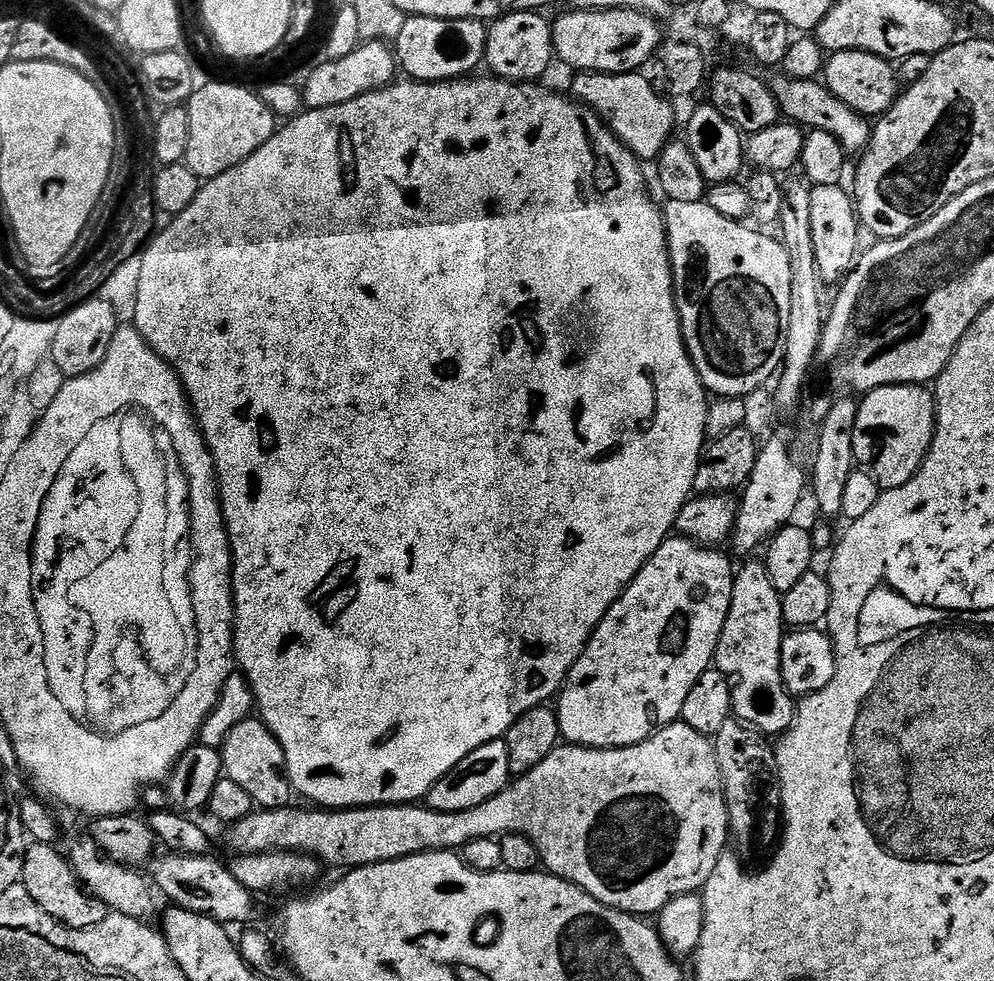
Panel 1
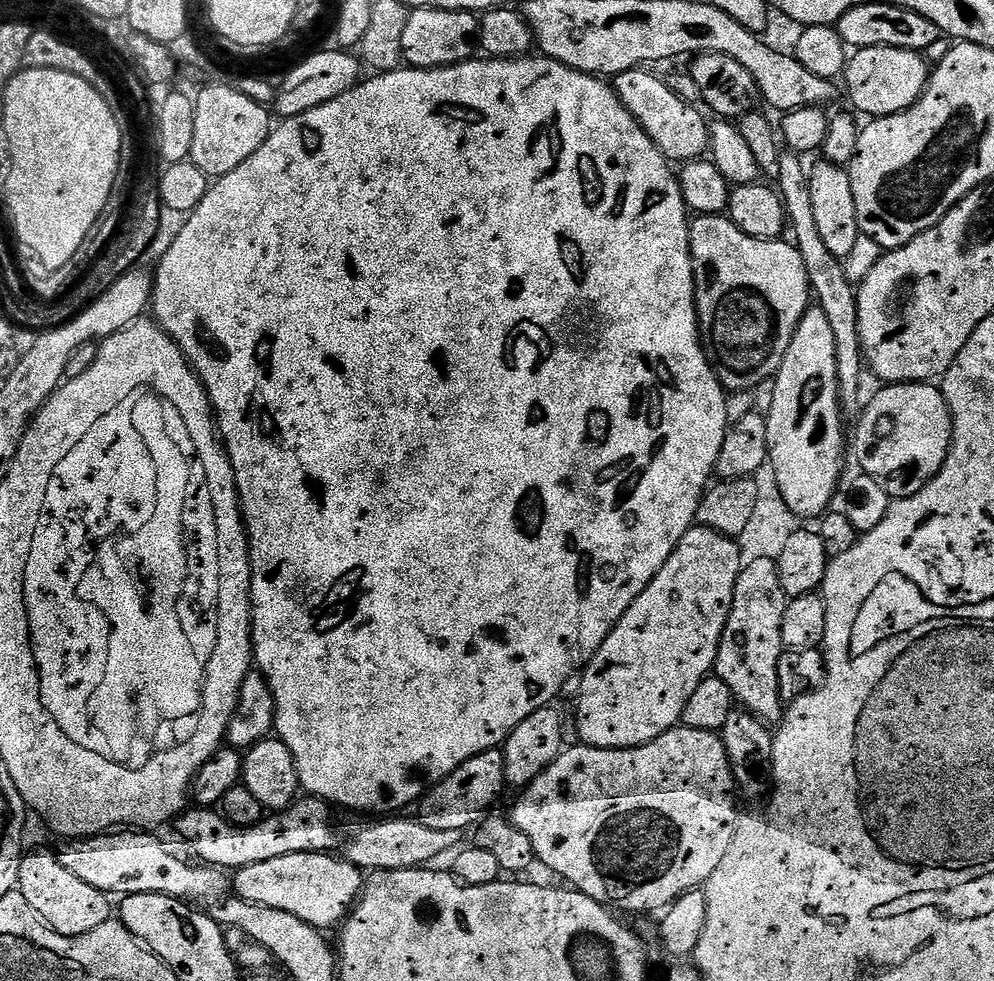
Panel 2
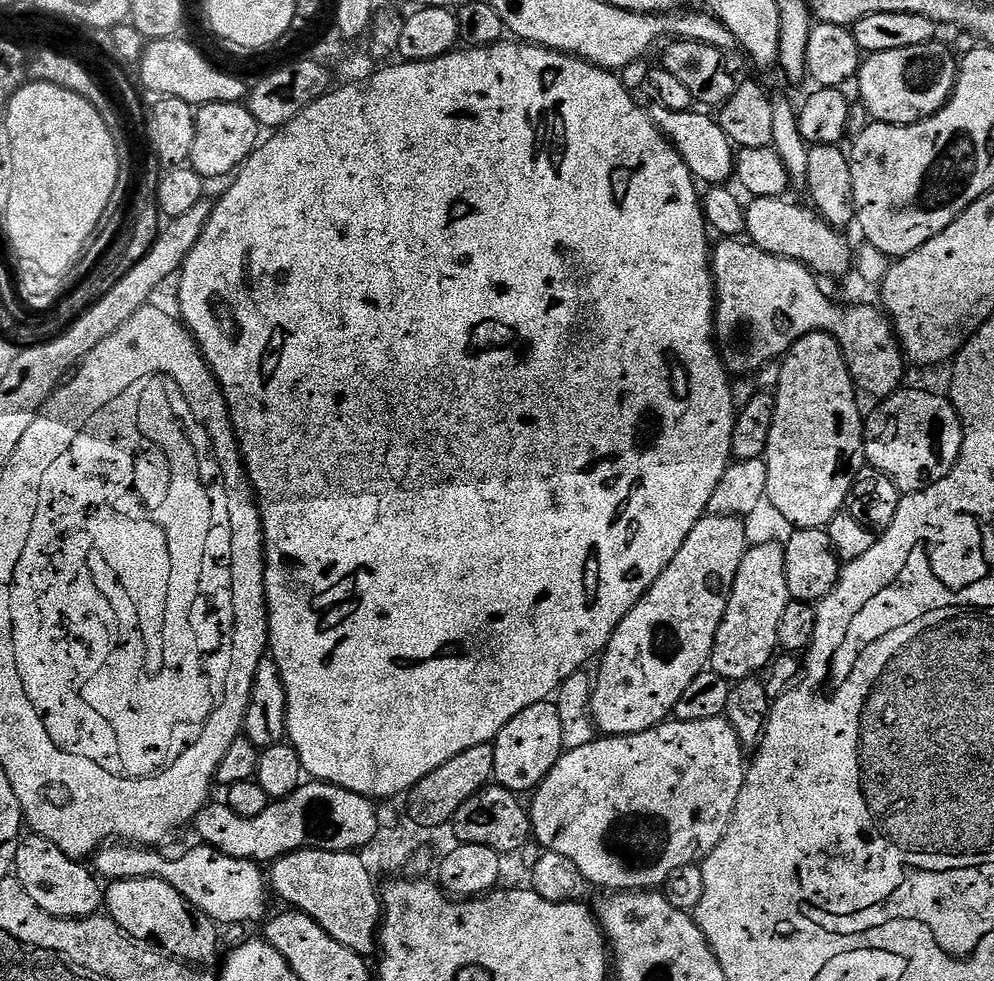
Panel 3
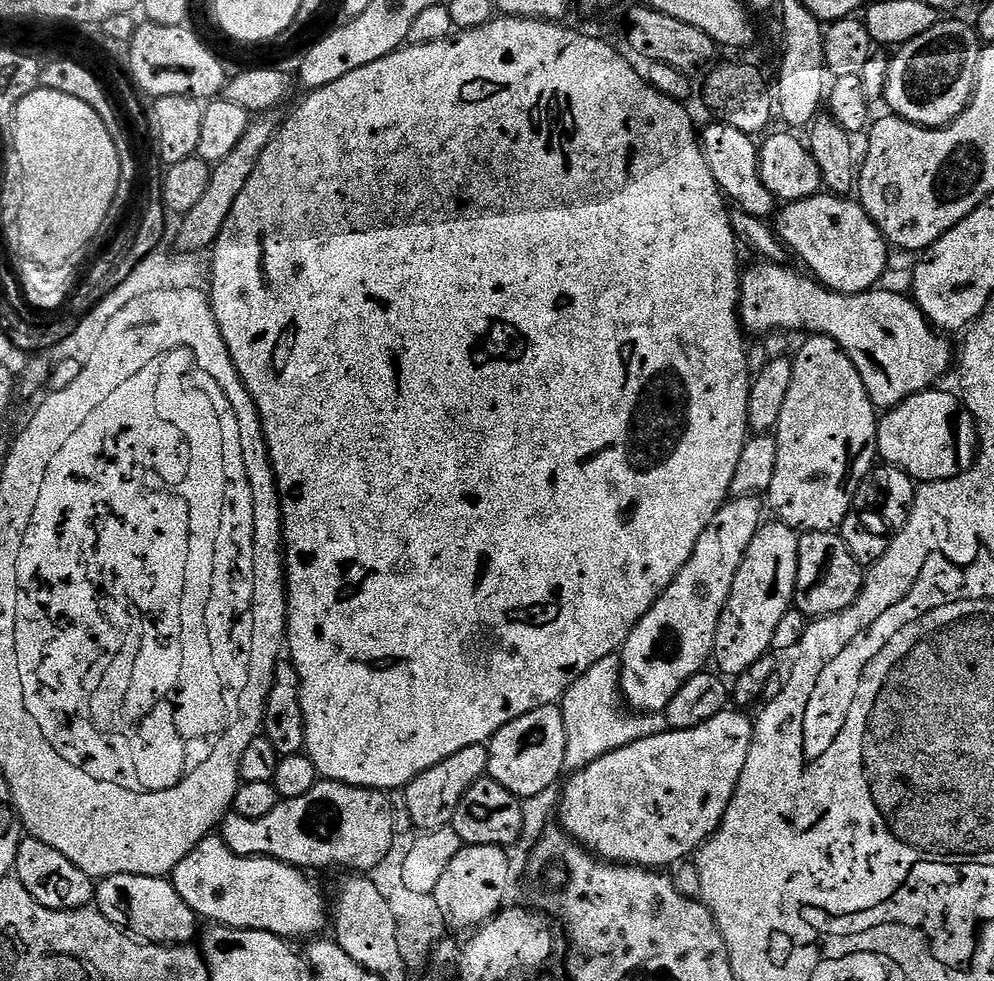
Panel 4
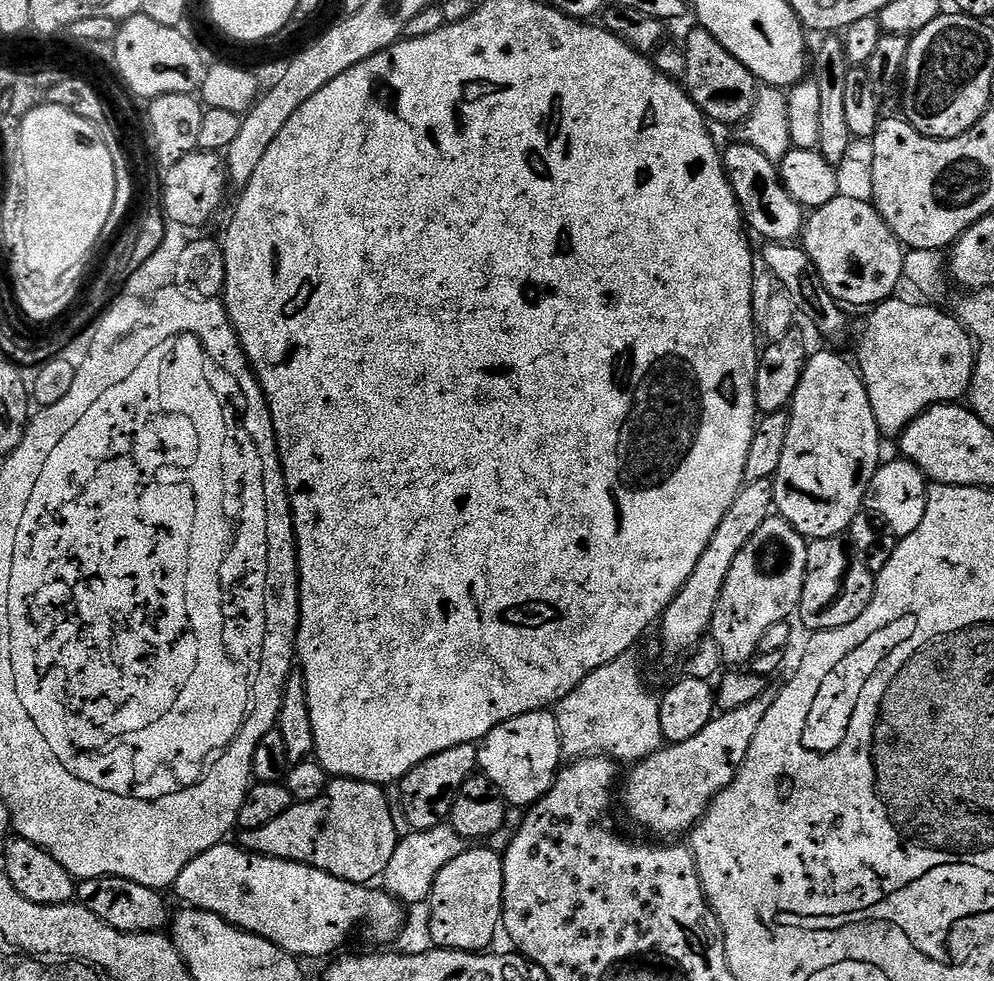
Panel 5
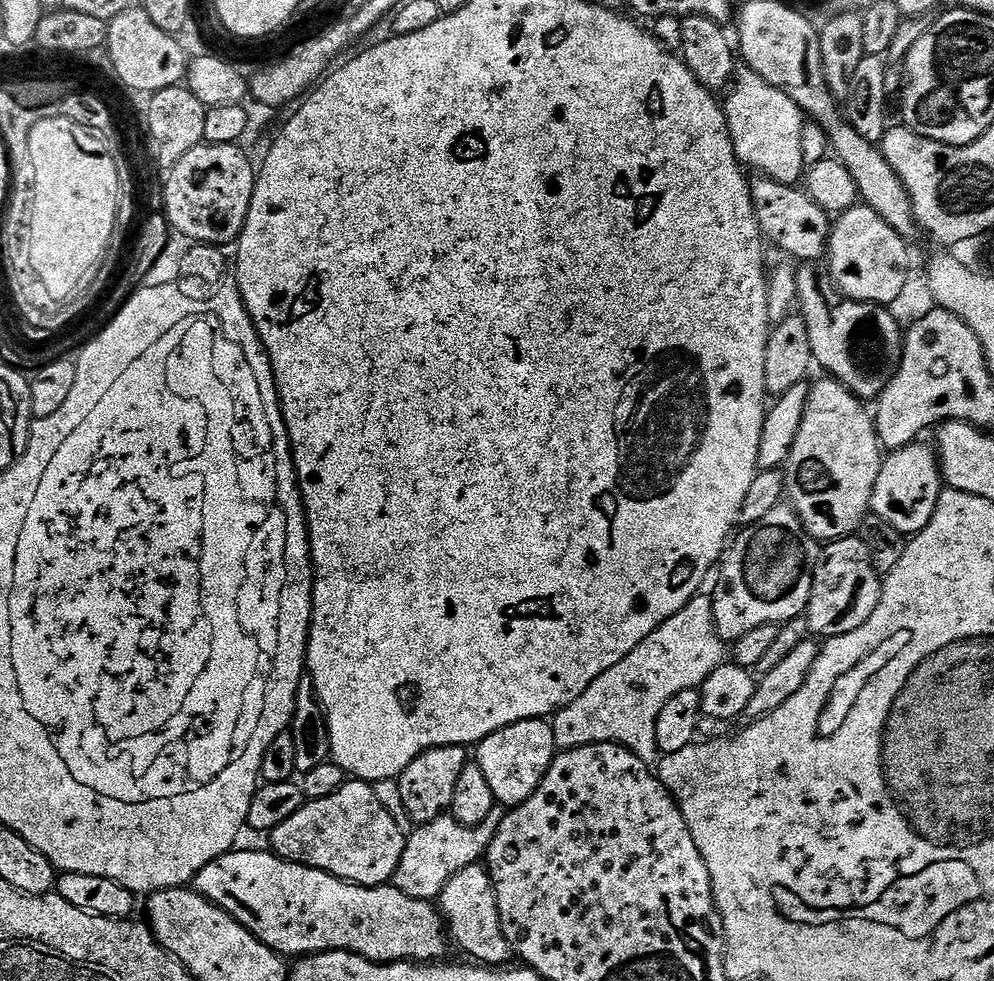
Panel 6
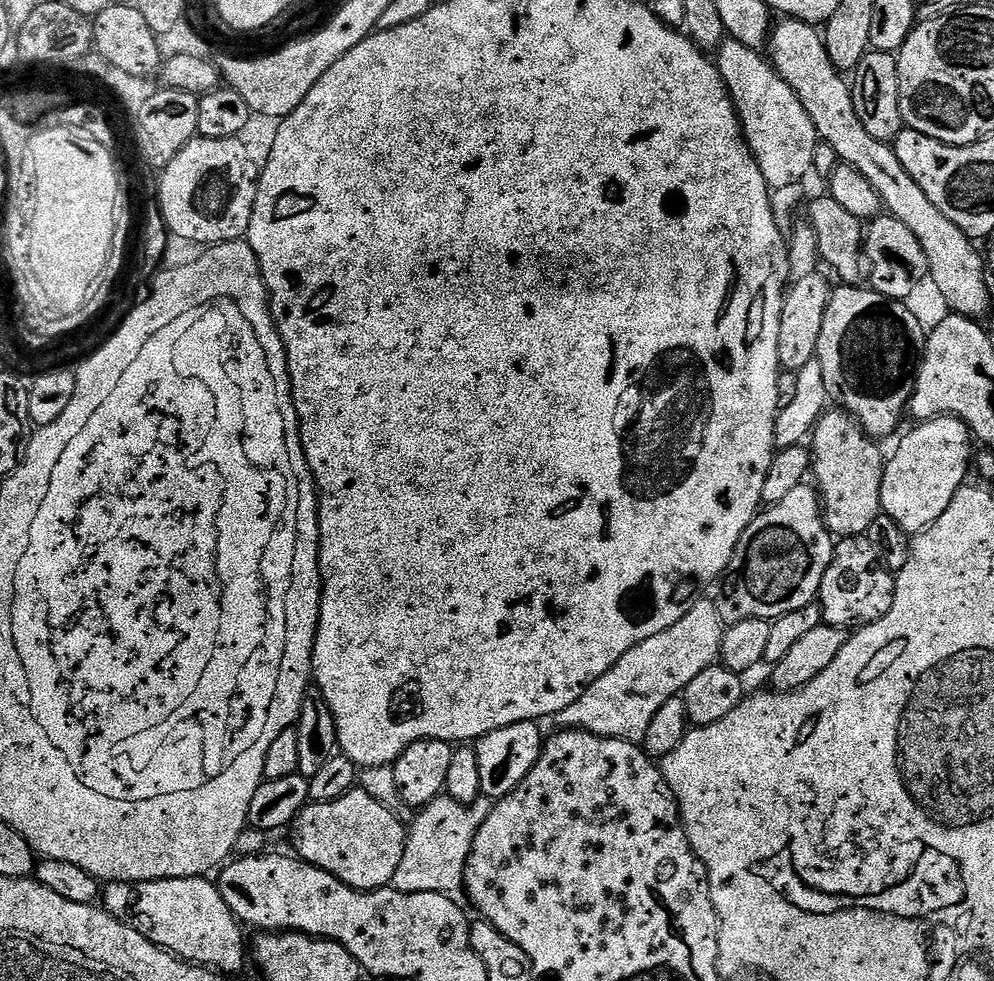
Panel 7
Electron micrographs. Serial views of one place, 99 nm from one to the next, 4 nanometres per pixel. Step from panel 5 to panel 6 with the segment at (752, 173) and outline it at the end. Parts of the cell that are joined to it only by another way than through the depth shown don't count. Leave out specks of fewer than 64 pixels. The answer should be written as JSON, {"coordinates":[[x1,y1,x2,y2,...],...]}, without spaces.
{"coordinates":[[757,175,751,181,751,185,754,210,760,223,763,239,769,245,777,244,782,251,797,256,797,261,823,261,828,250,829,213,824,212,822,206,813,202,807,191,795,192,798,190,793,185,780,184,769,176]]}

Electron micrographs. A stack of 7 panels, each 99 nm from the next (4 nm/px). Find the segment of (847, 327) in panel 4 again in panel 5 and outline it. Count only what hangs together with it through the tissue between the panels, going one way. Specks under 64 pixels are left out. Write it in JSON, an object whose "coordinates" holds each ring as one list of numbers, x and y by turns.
{"coordinates":[[889,298,875,305,856,332,855,363,868,391,870,406,874,410,874,422,878,422,878,430,884,438,899,437,900,433,908,429,910,422,914,422,914,418,936,404,963,401,963,396,965,399,972,387,972,371,976,365,973,337,955,315,947,316,928,302,911,304,908,300,896,299]]}

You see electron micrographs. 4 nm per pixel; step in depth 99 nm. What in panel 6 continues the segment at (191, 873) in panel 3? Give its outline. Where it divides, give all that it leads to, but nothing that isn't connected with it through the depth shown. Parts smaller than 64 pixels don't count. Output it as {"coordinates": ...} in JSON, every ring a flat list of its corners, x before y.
{"coordinates":[[233,850,202,866,194,881,195,891,226,910,250,934,285,957,299,958,313,952,353,952,379,964,393,964,396,960,440,962,447,957,444,955,448,944,450,948,450,937,440,909,433,901,408,897,388,884,379,884,377,888,347,884,317,868,283,860,271,850,240,851]]}

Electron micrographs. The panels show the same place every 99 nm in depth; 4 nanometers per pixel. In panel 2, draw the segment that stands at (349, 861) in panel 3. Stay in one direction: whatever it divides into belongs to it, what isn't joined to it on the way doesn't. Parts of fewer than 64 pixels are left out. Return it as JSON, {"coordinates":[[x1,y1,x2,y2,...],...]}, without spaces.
{"coordinates":[[295,852,237,869,232,876,232,890,239,899,270,906,271,909,286,910,302,918,308,925,329,930,332,926,339,927,351,915,363,888,363,881,363,871,354,867,346,858,338,860,328,852]]}

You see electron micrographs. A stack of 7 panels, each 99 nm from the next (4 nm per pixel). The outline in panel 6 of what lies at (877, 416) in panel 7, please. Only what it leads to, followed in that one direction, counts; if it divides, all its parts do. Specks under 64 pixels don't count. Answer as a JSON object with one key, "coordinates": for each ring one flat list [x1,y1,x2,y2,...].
{"coordinates":[[801,263,796,274,798,312,810,334,813,361,819,367,821,364,831,379,849,388,860,400,875,401,900,367,905,338,901,322,885,305,847,299,832,283,823,263]]}

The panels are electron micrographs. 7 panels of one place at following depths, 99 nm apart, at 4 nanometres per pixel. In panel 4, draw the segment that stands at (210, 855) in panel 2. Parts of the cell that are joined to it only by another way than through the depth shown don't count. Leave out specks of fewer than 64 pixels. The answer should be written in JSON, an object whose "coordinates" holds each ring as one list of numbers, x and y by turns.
{"coordinates":[[321,779,302,798,280,800,266,818,247,820,235,814,224,817,218,828,219,839,235,856,262,856,289,864,291,868,345,868,348,874,368,874,382,862,394,837,392,816,388,813,385,793,370,788,352,788,333,780]]}

